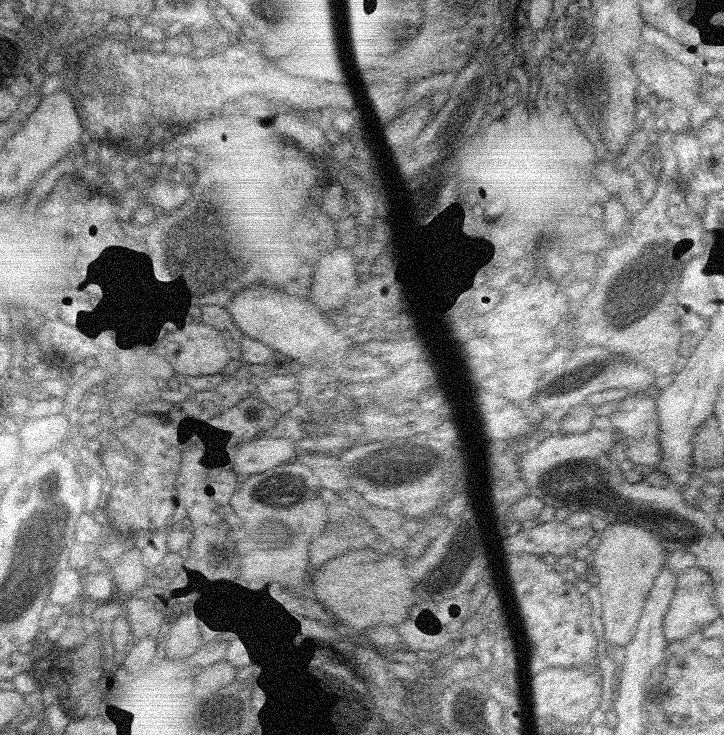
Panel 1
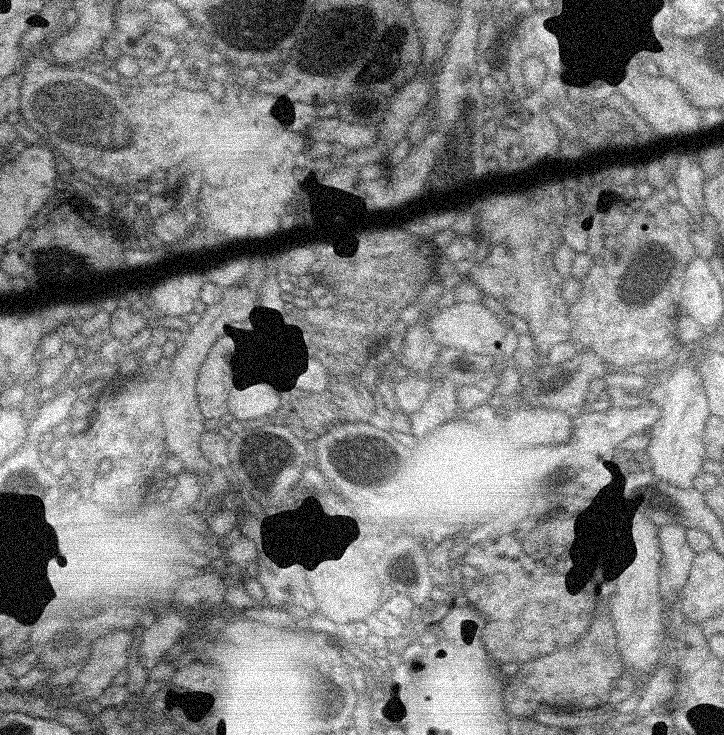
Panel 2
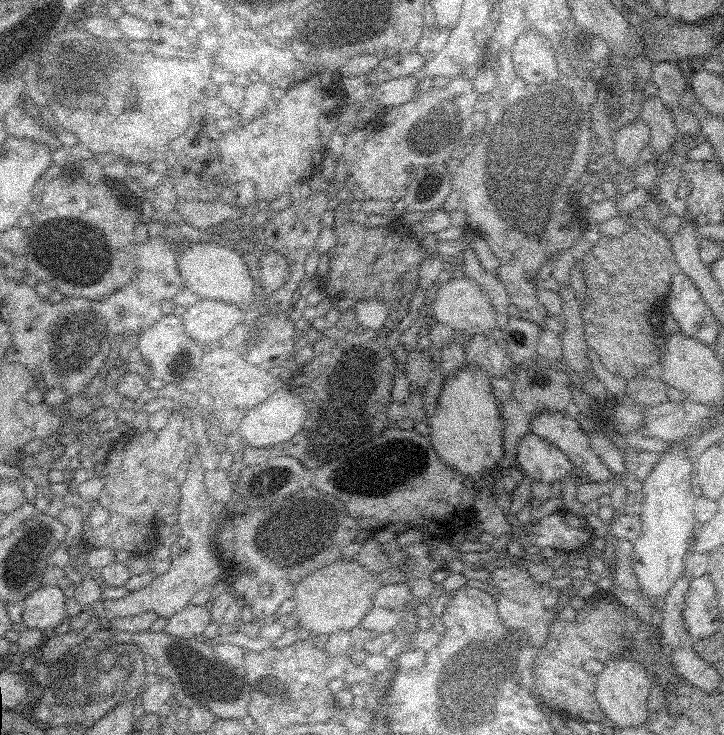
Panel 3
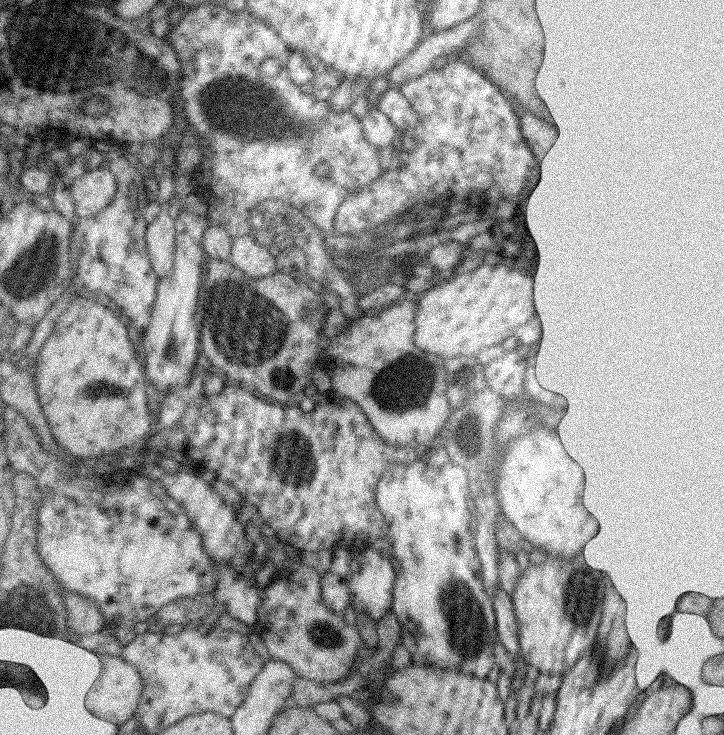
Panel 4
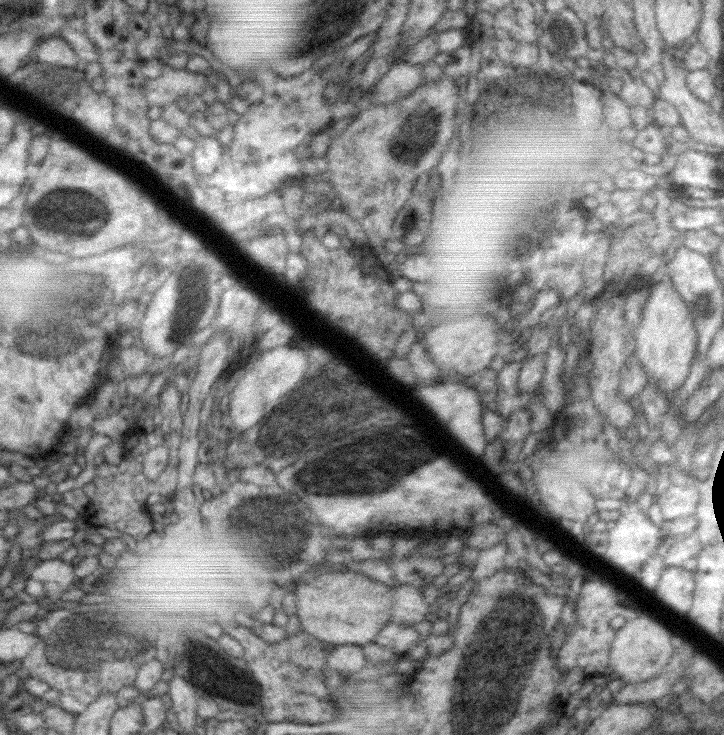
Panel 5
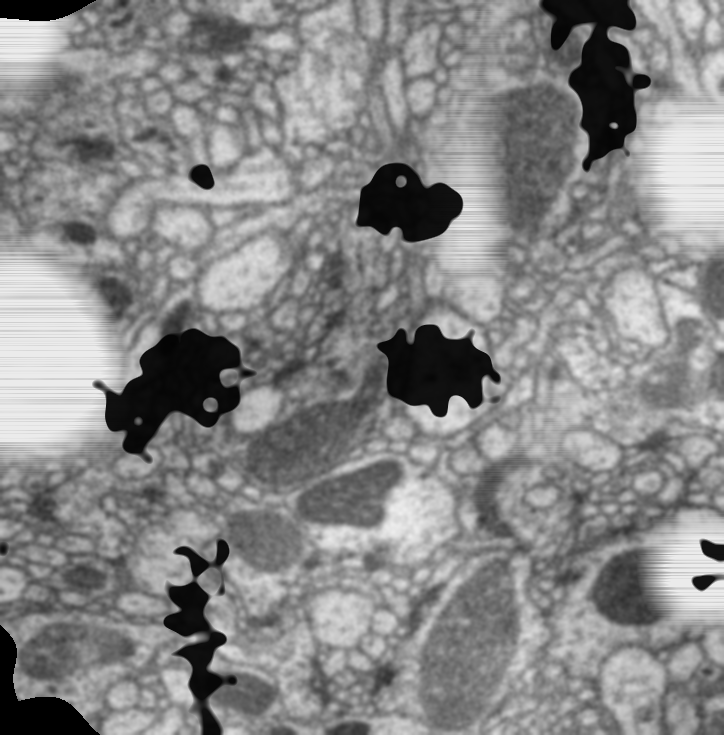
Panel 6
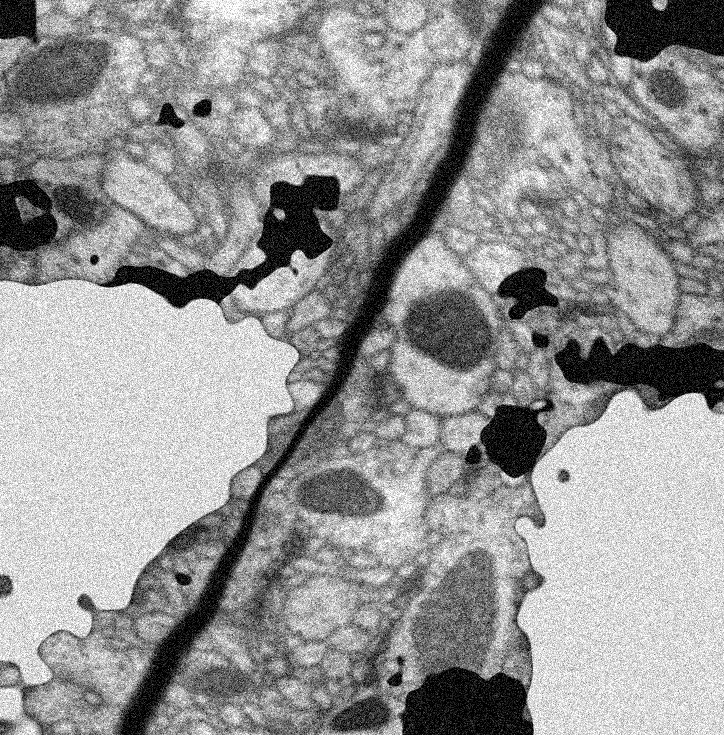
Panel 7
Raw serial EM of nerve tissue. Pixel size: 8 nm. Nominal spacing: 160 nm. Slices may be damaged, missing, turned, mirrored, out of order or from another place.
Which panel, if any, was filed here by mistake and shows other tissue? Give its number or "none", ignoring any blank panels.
4

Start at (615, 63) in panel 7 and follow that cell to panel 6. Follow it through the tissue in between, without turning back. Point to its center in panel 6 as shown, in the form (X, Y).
(691, 13)

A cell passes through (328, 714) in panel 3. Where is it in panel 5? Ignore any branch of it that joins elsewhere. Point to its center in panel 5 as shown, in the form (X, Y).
(289, 677)

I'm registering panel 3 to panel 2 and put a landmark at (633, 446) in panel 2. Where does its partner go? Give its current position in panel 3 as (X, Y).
(635, 472)

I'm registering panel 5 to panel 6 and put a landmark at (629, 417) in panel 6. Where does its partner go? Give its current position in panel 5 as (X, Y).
(612, 465)

